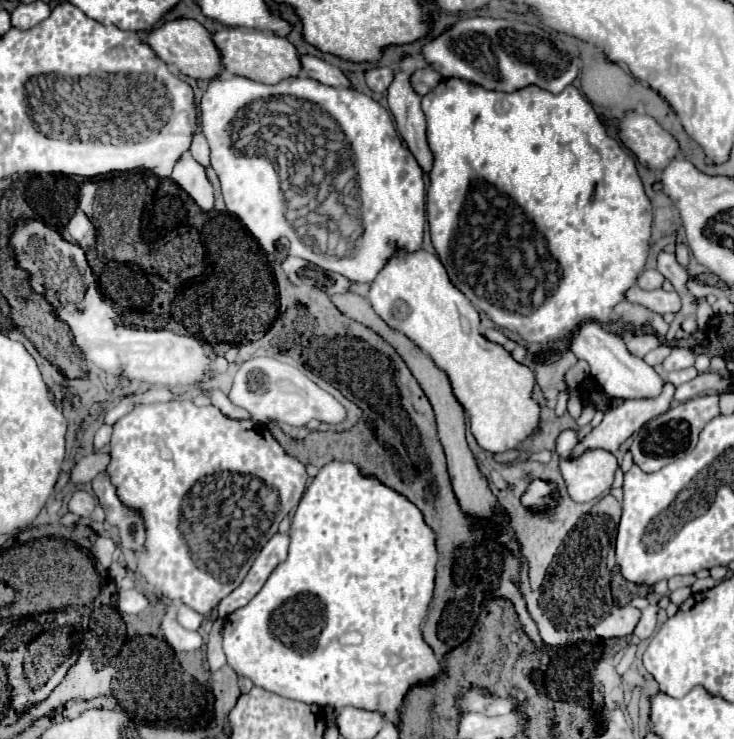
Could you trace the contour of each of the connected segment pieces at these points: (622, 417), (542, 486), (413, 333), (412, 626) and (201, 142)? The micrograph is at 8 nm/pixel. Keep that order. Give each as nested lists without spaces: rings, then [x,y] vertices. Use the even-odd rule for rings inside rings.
[[[665,382],[661,394],[655,398],[623,400],[621,406],[615,406],[605,412],[603,422],[597,428],[593,428],[589,436],[583,438],[583,446],[617,450],[645,422],[669,410],[673,402],[673,392],[675,392],[675,386],[671,382]]]
[[[535,480],[527,492],[523,494],[521,502],[531,508],[531,510],[547,510],[547,508],[553,508],[555,506],[555,484],[549,484],[549,482],[543,482],[543,480]]]
[[[395,248],[395,252],[387,258],[387,264],[379,270],[375,280],[369,286],[369,302],[373,310],[395,330],[409,336],[423,352],[431,356],[431,360],[447,372],[451,378],[451,386],[455,396],[465,408],[465,414],[471,422],[471,432],[477,438],[477,442],[495,454],[503,454],[517,444],[521,444],[525,438],[535,434],[539,430],[539,406],[531,398],[531,390],[535,384],[535,372],[527,366],[515,362],[511,354],[501,348],[499,344],[493,344],[485,340],[479,334],[479,312],[467,302],[467,298],[451,286],[451,280],[447,278],[447,272],[443,270],[443,264],[439,258],[427,250],[415,250],[407,252],[403,248]]]
[[[331,460],[323,468],[319,468],[319,474],[311,480],[307,486],[289,528],[289,554],[287,560],[281,562],[271,576],[267,578],[265,586],[255,594],[255,598],[229,614],[223,624],[223,652],[227,656],[227,664],[241,676],[249,678],[255,686],[261,686],[269,692],[281,694],[283,698],[291,698],[305,704],[317,704],[317,706],[355,706],[363,710],[383,710],[387,714],[387,720],[399,722],[399,706],[403,702],[403,694],[415,684],[415,682],[427,682],[427,678],[433,678],[439,674],[439,660],[435,658],[433,650],[427,646],[427,642],[421,638],[421,624],[427,616],[427,606],[433,596],[433,580],[435,580],[435,564],[437,564],[437,550],[435,550],[435,532],[425,524],[421,510],[403,494],[395,492],[393,488],[385,486],[377,476],[369,474],[363,476],[359,466],[353,462],[341,462]]]
[[[199,130],[193,134],[193,142],[191,142],[189,152],[191,152],[191,156],[193,156],[201,166],[209,166],[209,146],[207,146],[207,142],[205,142],[205,138],[201,136]]]

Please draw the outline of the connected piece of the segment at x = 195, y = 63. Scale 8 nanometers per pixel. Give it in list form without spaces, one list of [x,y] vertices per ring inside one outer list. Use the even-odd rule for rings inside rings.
[[[177,18],[173,22],[163,22],[157,28],[139,32],[139,40],[147,44],[161,62],[173,64],[181,74],[191,76],[195,80],[211,80],[215,78],[219,70],[219,50],[215,50],[215,44],[211,42],[211,34],[197,22],[189,18]]]

